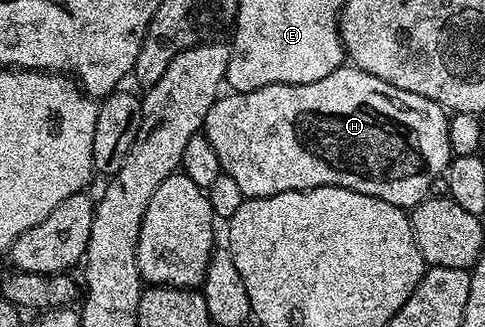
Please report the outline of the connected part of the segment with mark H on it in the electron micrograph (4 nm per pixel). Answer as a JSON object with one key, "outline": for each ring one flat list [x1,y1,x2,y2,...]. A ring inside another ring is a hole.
{"outline":[[353,65,337,67,328,77,320,77,320,81,312,81,308,85,264,85,255,91,236,91,223,94,208,109,204,124,204,134,212,149,216,149,223,172,240,185,243,196,248,199,259,199,285,191,307,191,313,187,343,187,356,193,364,193,368,197,380,197,380,201,388,201,392,205,409,209,422,202,430,195,432,181,445,176,450,165,452,150,449,141,448,112,436,101,428,97,420,97,420,93,408,93,408,89,396,89,396,85,388,85,380,77,372,77,372,73,364,73]]}

